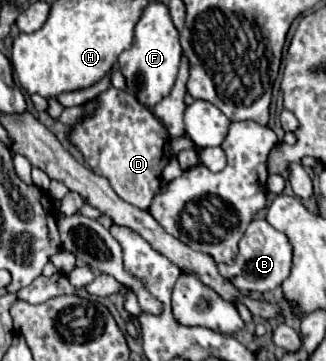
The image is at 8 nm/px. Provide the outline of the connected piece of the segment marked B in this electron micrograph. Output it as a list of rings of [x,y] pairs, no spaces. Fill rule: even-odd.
[[[256,218],[250,222],[248,230],[238,242],[238,254],[232,264],[219,263],[218,270],[222,276],[226,276],[236,288],[242,292],[268,292],[280,286],[288,274],[290,274],[290,264],[292,264],[292,252],[290,252],[290,242],[282,232],[272,228],[266,220]]]

